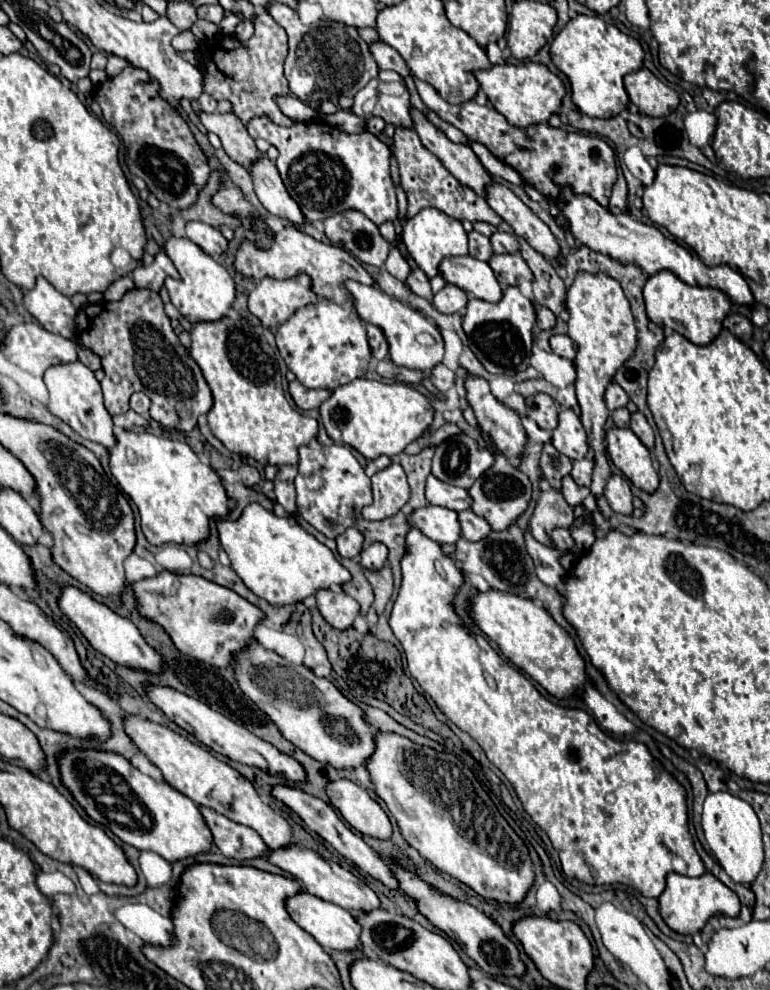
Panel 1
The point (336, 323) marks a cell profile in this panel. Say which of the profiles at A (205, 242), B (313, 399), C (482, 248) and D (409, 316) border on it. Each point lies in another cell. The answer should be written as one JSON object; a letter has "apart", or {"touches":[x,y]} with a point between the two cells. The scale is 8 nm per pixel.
{"A":"apart","B":{"touches":[312,388]},"C":"apart","D":{"touches":[361,319]}}

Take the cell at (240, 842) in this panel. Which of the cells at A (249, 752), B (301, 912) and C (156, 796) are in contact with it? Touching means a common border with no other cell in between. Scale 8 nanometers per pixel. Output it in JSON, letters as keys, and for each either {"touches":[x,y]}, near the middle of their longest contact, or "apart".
{"A":"apart","B":"apart","C":{"touches":[207,826]}}

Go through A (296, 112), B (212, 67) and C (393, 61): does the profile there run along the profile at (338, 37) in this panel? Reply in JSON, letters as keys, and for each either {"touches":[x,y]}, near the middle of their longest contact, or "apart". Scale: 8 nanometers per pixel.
{"A":{"touches":[301,100]},"B":{"touches":[287,47]},"C":{"touches":[373,58]}}

